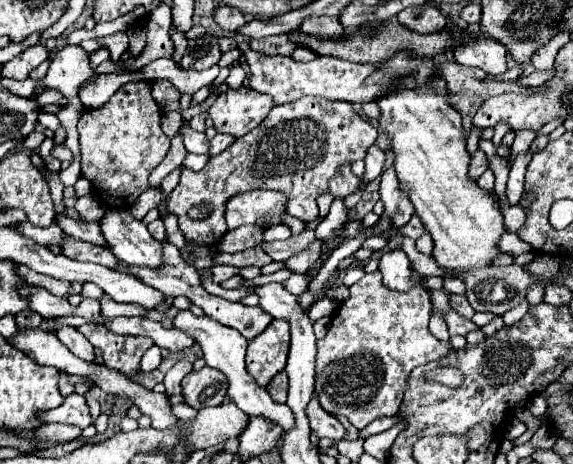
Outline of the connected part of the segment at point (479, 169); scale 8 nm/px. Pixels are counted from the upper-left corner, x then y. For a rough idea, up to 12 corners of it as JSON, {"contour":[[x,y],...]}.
{"contour":[[478,147],[472,155],[470,177],[478,179],[488,169],[486,155]]}

